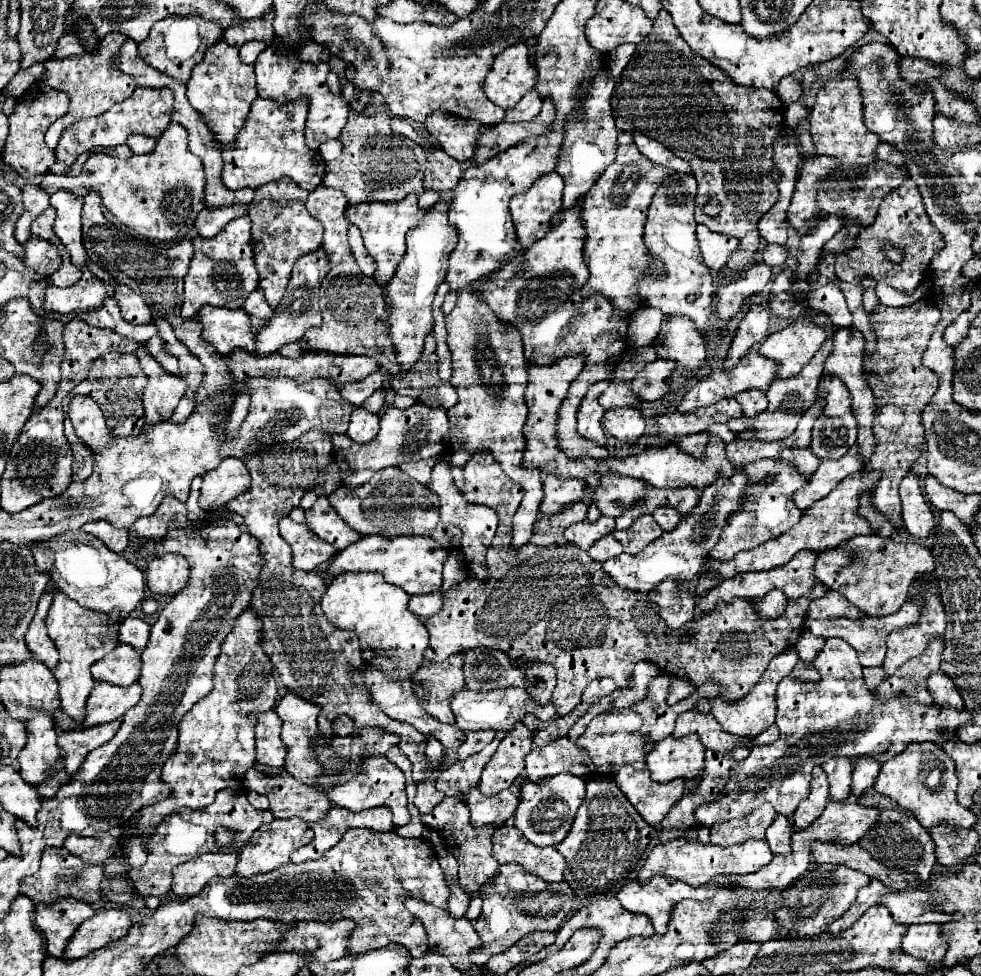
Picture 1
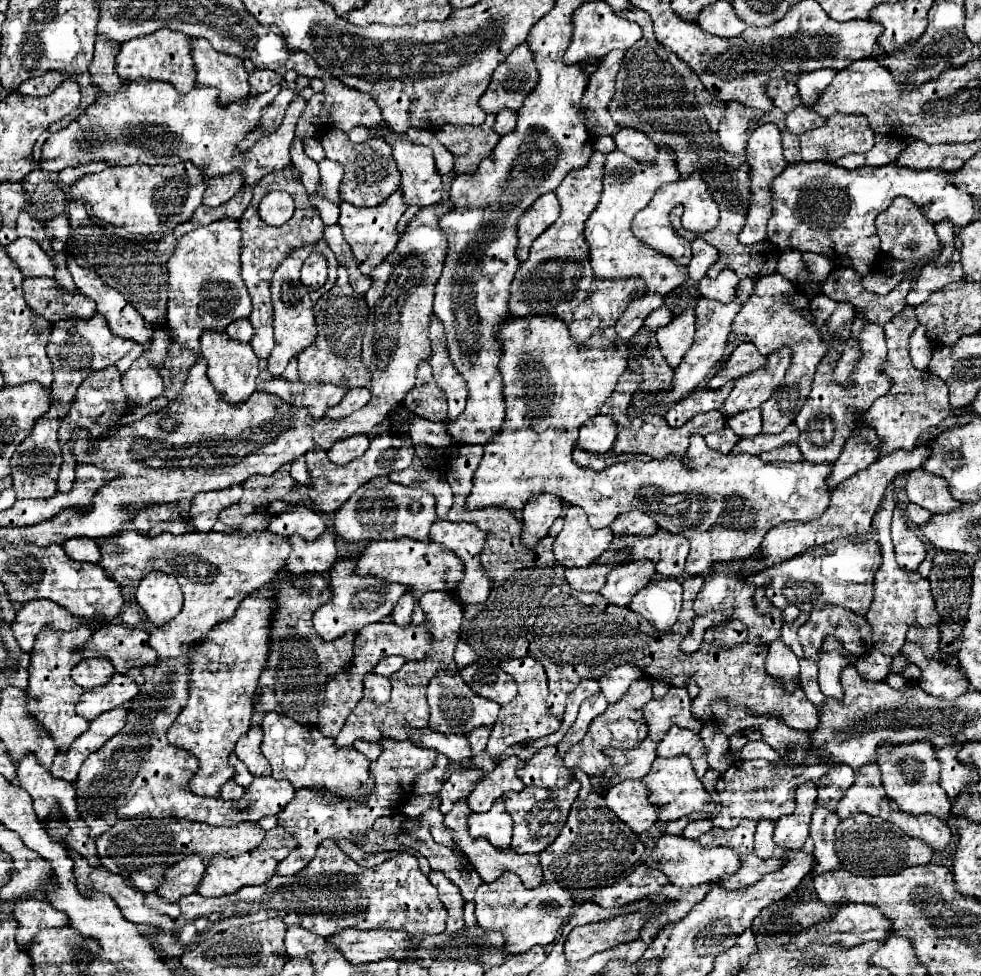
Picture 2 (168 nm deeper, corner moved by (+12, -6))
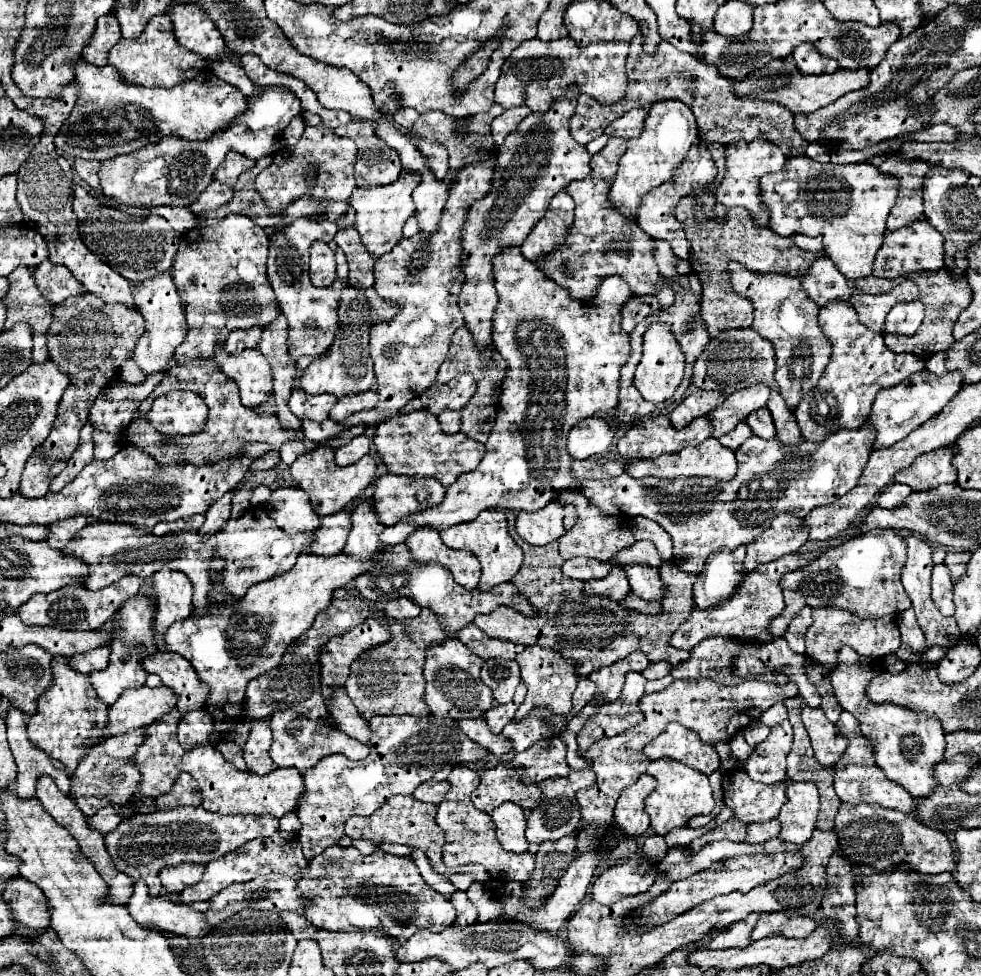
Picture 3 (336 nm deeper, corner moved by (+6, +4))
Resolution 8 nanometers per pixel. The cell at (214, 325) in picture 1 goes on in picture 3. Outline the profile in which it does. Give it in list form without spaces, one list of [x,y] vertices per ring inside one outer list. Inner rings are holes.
[[[239,343],[237,355],[227,355],[223,347],[217,347],[215,361],[219,363],[221,371],[239,385],[241,403],[245,407],[257,409],[269,401],[273,393],[273,377],[271,365],[263,353]]]

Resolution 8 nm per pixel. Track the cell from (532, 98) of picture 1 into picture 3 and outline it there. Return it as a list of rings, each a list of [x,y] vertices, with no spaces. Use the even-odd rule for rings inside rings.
[[[511,107],[505,109],[493,123],[491,123],[491,135],[495,139],[495,147],[499,149],[505,141],[505,137],[517,129],[517,125],[531,113],[531,109],[527,107]]]

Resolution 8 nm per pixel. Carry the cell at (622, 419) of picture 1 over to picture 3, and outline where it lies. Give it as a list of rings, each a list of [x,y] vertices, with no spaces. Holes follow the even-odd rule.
[[[587,417],[579,421],[567,437],[567,451],[571,459],[587,459],[593,455],[603,455],[611,447],[615,431],[609,427],[607,419]]]

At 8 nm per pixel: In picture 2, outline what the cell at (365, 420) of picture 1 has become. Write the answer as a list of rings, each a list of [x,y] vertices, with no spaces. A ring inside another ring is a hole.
[[[351,435],[349,439],[341,439],[339,443],[333,443],[329,449],[329,459],[337,465],[345,465],[357,457],[361,457],[369,447],[369,437],[367,435]]]

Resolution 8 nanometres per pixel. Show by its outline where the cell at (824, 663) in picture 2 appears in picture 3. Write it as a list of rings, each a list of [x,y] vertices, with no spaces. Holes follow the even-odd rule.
[[[843,647],[839,651],[839,665],[831,671],[831,683],[835,697],[839,705],[853,713],[859,721],[863,737],[869,739],[873,747],[873,757],[877,767],[883,769],[883,773],[905,787],[913,797],[925,797],[929,795],[937,781],[933,779],[933,769],[937,761],[943,761],[945,751],[945,731],[941,727],[941,721],[937,717],[915,713],[911,709],[891,705],[891,703],[873,703],[865,689],[869,681],[883,671],[883,665],[879,659],[857,655],[851,647]]]

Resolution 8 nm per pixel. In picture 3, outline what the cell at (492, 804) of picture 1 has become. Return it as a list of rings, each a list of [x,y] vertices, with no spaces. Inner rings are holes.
[[[503,803],[491,813],[493,823],[497,827],[497,839],[505,851],[525,853],[529,851],[529,843],[525,839],[527,819],[521,807],[513,803]]]

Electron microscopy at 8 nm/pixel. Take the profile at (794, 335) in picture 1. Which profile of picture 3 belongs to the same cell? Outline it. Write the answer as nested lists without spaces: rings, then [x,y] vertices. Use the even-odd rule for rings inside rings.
[[[765,385],[743,389],[727,397],[721,407],[707,413],[707,419],[711,421],[713,427],[713,437],[717,439],[719,435],[725,435],[731,429],[735,429],[739,421],[745,421],[753,411],[765,407],[767,399],[769,399],[769,389]]]

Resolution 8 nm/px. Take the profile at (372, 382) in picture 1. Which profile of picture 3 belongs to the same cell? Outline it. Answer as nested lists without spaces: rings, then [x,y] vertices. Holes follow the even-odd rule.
[[[365,391],[365,393],[359,393],[359,395],[343,397],[331,409],[329,419],[337,421],[337,423],[343,423],[351,413],[359,413],[359,411],[365,411],[365,409],[373,409],[377,405],[377,401],[379,401],[379,397],[373,391]]]

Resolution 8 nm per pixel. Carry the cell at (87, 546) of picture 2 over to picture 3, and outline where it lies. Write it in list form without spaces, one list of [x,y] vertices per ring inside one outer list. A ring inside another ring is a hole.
[[[69,517],[63,521],[55,521],[55,525],[49,525],[47,543],[51,545],[51,549],[63,549],[85,525],[87,517]]]

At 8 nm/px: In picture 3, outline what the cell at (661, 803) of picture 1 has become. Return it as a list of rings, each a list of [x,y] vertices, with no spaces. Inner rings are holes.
[[[641,775],[637,783],[623,789],[615,805],[615,827],[627,837],[643,835],[649,829],[649,817],[643,811],[645,797],[655,789],[657,781],[651,775]]]

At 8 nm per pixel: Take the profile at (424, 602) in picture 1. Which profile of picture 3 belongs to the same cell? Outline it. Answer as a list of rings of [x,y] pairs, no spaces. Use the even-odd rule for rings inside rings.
[[[401,597],[385,603],[385,613],[393,619],[413,619],[421,613],[421,607],[417,607],[411,599]]]

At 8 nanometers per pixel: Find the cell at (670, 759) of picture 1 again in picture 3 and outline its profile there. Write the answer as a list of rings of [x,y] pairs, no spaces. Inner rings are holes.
[[[657,759],[649,763],[647,773],[657,779],[657,787],[645,801],[645,811],[651,819],[651,829],[657,835],[665,835],[675,827],[685,827],[691,817],[695,815],[709,815],[715,807],[709,779],[707,775],[699,773],[697,769],[691,769],[687,765],[681,765],[679,761],[669,759]]]

